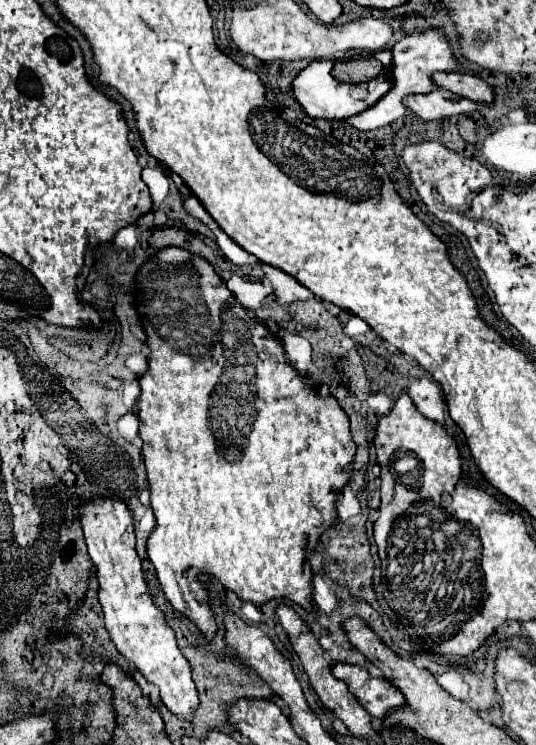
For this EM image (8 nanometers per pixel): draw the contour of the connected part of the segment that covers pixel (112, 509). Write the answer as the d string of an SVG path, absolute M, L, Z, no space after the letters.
M102 500L82 504L80 510L88 554L96 566L96 576L100 582L98 598L104 610L104 624L114 646L124 658L134 662L136 670L148 682L158 686L162 704L172 714L192 722L198 706L198 690L192 682L190 664L176 644L174 630L164 620L164 614L154 606L148 592L142 564L136 554L134 522L128 506L120 500Z

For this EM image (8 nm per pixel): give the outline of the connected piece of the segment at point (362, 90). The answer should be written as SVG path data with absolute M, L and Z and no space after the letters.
M380 50L374 52L374 58L380 60L382 64L382 72L362 84L346 84L346 82L338 82L332 78L332 68L334 62L330 60L314 60L310 62L292 82L292 94L294 100L302 106L302 110L312 116L312 118L350 118L354 114L364 112L366 108L370 108L376 100L380 100L390 88L392 88L392 80L390 80L390 68L392 68L392 52L390 50Z

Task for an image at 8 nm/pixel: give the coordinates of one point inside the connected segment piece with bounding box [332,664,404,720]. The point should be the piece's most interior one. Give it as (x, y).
(378, 697)

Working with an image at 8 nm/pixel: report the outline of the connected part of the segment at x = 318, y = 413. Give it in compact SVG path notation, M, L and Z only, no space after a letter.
M162 248L154 260L150 260L144 270L136 276L138 288L140 288L140 300L136 304L136 310L142 318L142 326L148 336L150 346L150 360L148 360L148 372L140 376L140 400L134 408L134 414L140 418L140 438L144 442L142 456L146 464L146 474L150 482L150 502L156 516L156 528L152 530L146 550L148 558L152 560L158 582L162 586L164 596L172 604L174 610L184 614L190 622L196 624L196 628L204 634L206 642L210 642L216 632L218 624L214 620L214 612L210 606L208 596L208 584L200 580L202 576L218 580L224 590L232 590L240 600L252 602L252 604L266 604L274 598L290 598L298 606L302 606L306 612L314 610L314 572L310 562L306 562L308 544L312 538L312 544L318 542L318 538L336 524L338 510L336 510L336 498L342 492L342 488L350 482L350 470L348 466L354 462L356 444L350 436L350 422L344 410L338 406L338 402L332 396L320 396L316 390L308 386L308 380L300 376L296 368L286 364L284 348L280 344L280 338L270 332L266 326L262 326L258 320L248 316L248 312L240 306L240 302L234 298L234 294L226 288L222 278L214 272L214 268L198 256L190 254L184 248Z

